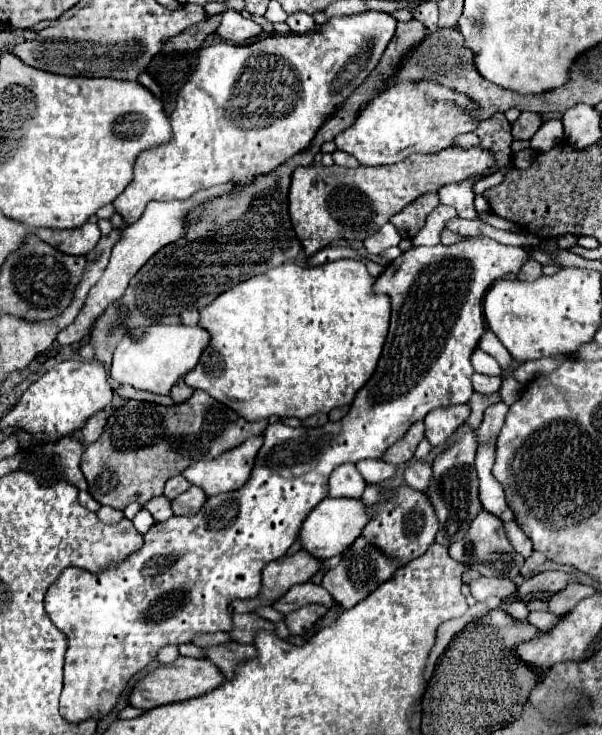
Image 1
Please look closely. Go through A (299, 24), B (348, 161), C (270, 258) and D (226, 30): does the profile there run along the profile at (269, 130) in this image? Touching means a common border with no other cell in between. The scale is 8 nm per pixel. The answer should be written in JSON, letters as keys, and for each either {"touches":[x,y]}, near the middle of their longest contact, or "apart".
{"A":{"touches":[301,33]},"B":"apart","C":{"touches":[301,149]},"D":{"touches":[242,42]}}

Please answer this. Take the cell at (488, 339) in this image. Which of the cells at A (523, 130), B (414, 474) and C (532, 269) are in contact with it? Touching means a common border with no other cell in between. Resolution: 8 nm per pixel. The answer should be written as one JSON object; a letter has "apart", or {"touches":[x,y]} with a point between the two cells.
{"A":"apart","B":"apart","C":"apart"}

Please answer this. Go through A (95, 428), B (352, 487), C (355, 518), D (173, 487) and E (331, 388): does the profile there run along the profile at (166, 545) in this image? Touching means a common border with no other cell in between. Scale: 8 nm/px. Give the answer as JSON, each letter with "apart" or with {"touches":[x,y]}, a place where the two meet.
{"A":"apart","B":{"touches":[332,472]},"C":{"touches":[308,514]},"D":"apart","E":{"touches":[385,337]}}

